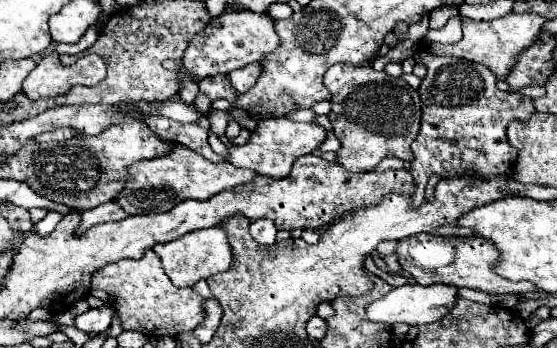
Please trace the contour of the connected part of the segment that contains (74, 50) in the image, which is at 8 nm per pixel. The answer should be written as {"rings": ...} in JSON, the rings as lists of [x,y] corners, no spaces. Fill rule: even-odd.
{"rings":[[[96,25],[90,26],[86,33],[82,36],[79,42],[75,44],[65,44],[65,43],[57,43],[56,44],[56,51],[58,54],[70,54],[75,55],[80,52],[83,52],[96,42],[99,35],[99,31]]]}

